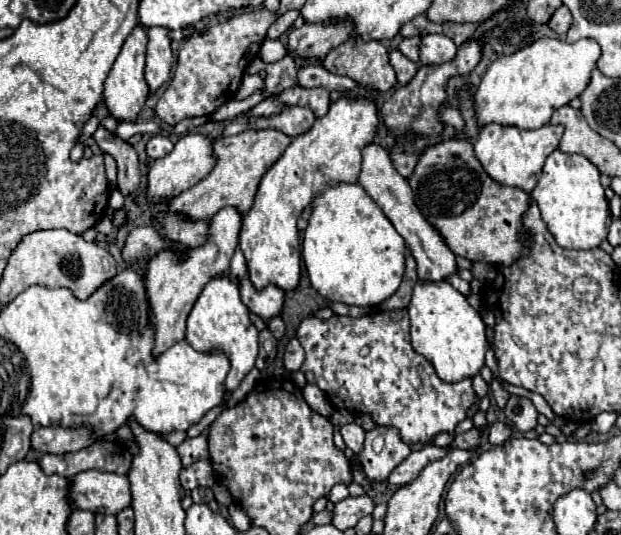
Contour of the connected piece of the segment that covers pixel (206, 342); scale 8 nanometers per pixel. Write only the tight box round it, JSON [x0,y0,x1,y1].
[185,275,259,391]

